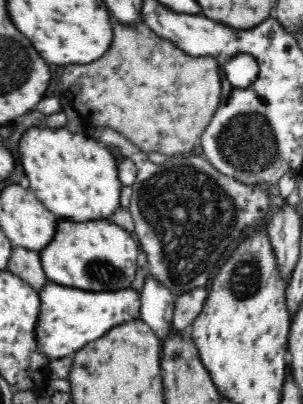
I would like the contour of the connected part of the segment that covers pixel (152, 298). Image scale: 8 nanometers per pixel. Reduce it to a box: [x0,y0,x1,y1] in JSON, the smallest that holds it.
[140,277,176,344]

